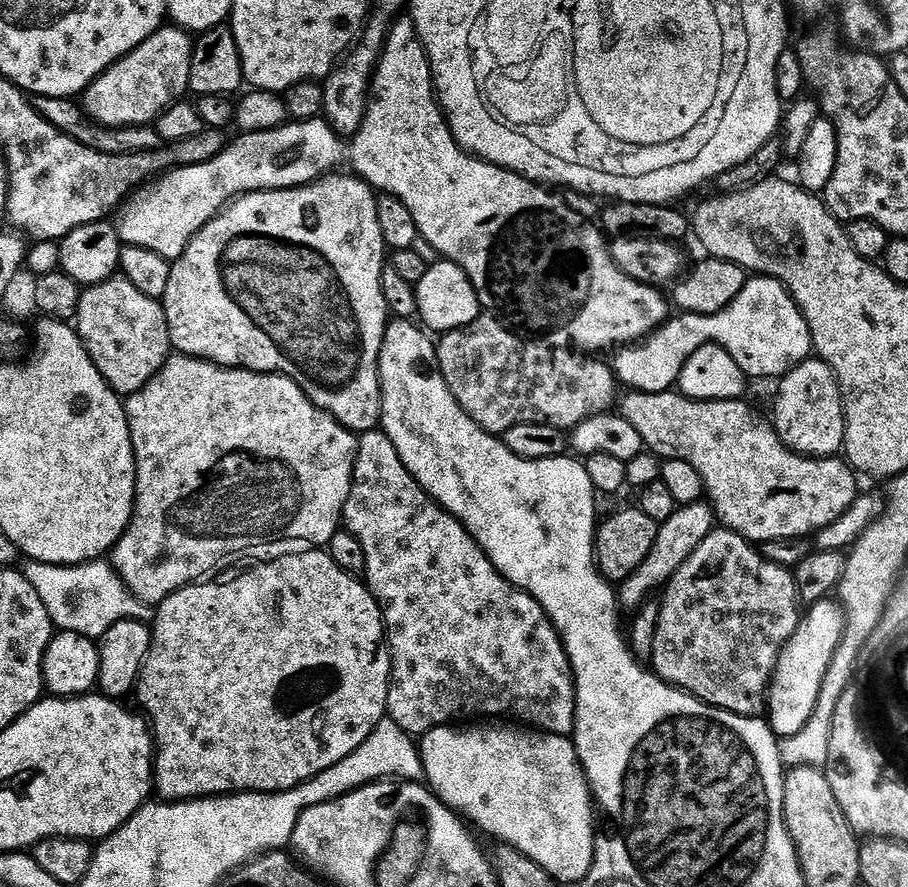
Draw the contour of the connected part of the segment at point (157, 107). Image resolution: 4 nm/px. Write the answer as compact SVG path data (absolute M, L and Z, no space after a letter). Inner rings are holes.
M162 26L146 42L142 42L134 50L126 53L119 62L112 64L83 93L82 108L92 120L100 123L104 130L120 128L139 128L151 125L160 119L173 104L181 99L183 92L189 91L188 83L192 73L192 49L194 40L187 31L178 26Z

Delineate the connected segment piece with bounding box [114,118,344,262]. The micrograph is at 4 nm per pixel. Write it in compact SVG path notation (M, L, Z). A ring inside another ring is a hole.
M324 118L286 122L274 130L245 132L237 137L233 144L231 141L221 152L215 153L213 160L185 163L184 168L173 167L135 189L114 216L121 241L125 245L154 250L154 254L162 254L174 262L192 237L233 200L250 192L303 188L335 173L344 156L344 144L339 140L337 129Z

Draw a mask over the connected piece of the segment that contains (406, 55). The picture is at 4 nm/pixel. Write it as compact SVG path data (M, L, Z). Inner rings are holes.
M404 15L393 19L388 29L388 38L384 41L384 51L380 53L380 62L377 64L372 78L372 87L368 97L368 113L364 116L364 125L351 137L352 145L348 148L348 160L352 163L353 168L351 171L377 193L397 196L399 200L406 202L406 210L410 210L410 214L414 214L414 222L420 231L420 239L430 242L430 246L434 246L434 250L438 250L443 259L451 260L453 264L459 266L470 278L480 299L481 309L485 313L495 316L500 323L511 328L516 335L530 340L539 340L542 344L551 344L553 348L573 348L584 354L600 354L603 348L613 347L612 349L615 349L617 346L627 346L655 332L669 319L669 301L665 297L664 301L652 289L655 287L651 283L640 284L634 278L627 276L613 262L609 241L606 239L605 233L593 221L580 217L570 206L566 206L563 195L555 196L554 193L547 192L544 189L547 187L543 183L529 180L526 176L511 172L509 168L500 168L497 164L490 164L486 160L481 160L479 156L473 156L471 152L465 152L459 142L452 137L452 127L448 125L448 117L445 116L444 109L440 107L440 101L432 82L432 67L428 61L428 51L424 49L420 35L416 32L416 23L412 16Z

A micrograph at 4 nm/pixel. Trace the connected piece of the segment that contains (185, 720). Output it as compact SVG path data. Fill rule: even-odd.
M323 550L311 555L300 555L298 558L289 557L286 560L282 560L279 564L274 564L272 567L256 569L256 572L240 575L236 579L228 580L221 585L215 585L209 578L203 582L188 584L185 588L179 588L177 592L170 594L155 609L152 651L148 654L148 660L144 663L144 671L138 681L138 693L140 692L140 700L144 703L145 708L143 708L143 711L151 718L155 732L154 736L158 743L158 753L154 758L155 787L158 789L158 792L164 795L161 797L168 802L183 802L185 800L211 798L225 794L239 794L241 792L288 792L291 788L297 788L298 785L305 784L308 780L313 780L318 774L330 770L330 766L334 766L334 762L342 762L342 758L354 754L354 750L358 750L358 746L362 746L362 742L366 742L366 738L370 738L370 734L376 729L378 722L385 719L388 710L388 690L391 686L392 650L386 639L384 609L380 601L372 595L372 589L368 587L367 583L343 569L327 551Z

